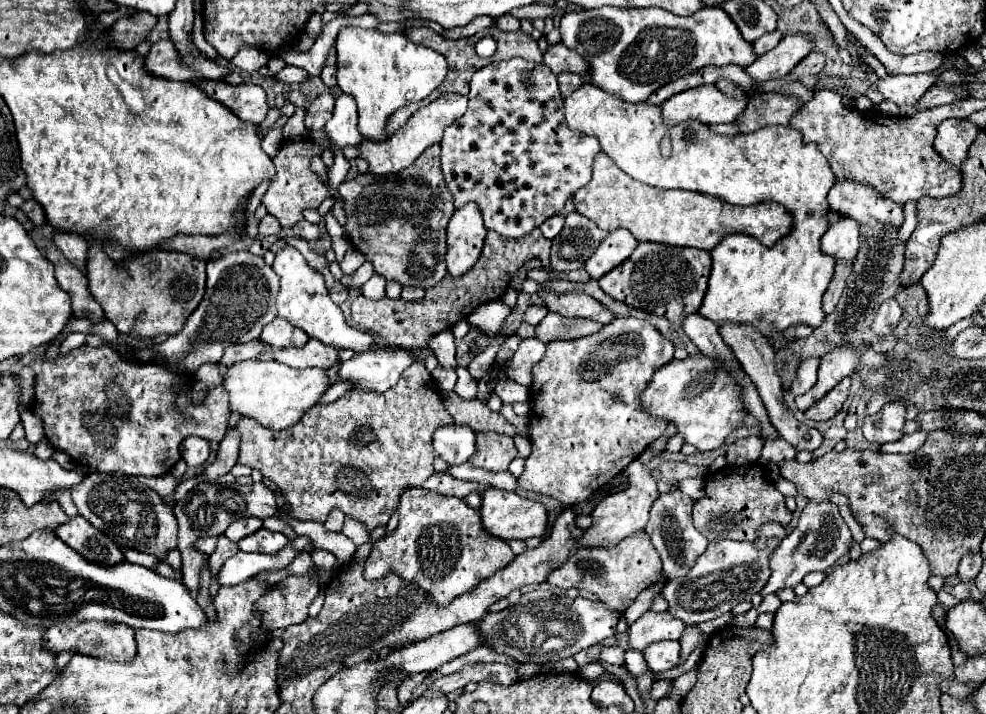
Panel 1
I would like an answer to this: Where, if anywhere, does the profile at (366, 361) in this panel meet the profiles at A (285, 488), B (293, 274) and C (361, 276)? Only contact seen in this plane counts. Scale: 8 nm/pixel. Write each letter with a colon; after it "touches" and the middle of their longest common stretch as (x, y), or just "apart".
A: touches (388, 388)
B: touches (369, 347)
C: apart

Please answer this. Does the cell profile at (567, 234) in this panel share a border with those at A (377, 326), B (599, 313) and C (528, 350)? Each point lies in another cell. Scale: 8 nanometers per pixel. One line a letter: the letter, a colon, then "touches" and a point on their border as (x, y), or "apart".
A: touches (549, 253)
B: apart
C: apart

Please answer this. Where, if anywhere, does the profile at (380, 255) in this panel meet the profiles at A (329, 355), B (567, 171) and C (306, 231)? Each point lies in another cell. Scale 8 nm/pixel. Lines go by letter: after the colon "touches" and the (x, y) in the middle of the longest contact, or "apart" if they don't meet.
A: apart
B: touches (445, 179)
C: apart

